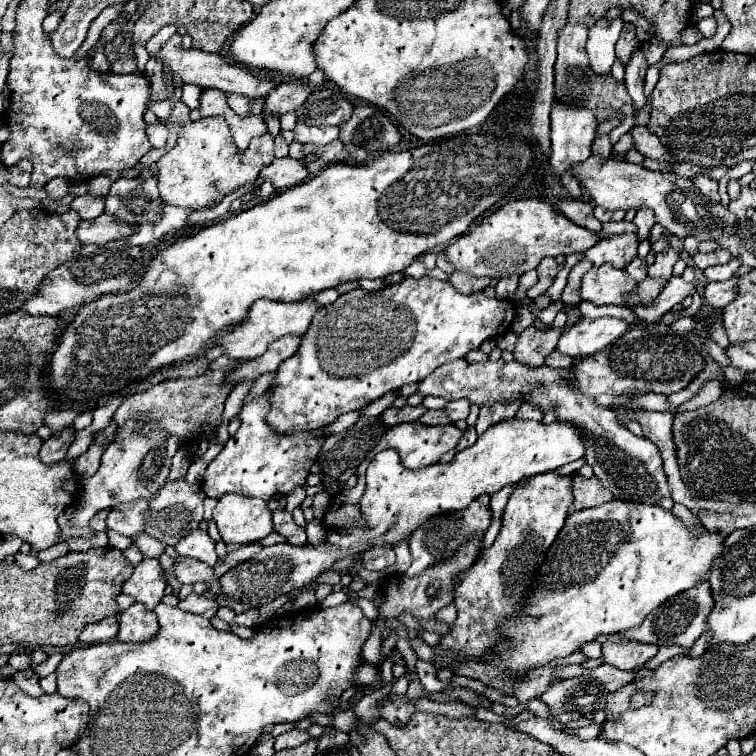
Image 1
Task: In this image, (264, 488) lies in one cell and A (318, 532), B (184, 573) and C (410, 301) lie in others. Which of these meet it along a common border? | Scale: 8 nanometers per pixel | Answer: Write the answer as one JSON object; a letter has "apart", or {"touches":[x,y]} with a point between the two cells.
{"A":"apart","B":"apart","C":{"touches":[278,432]}}

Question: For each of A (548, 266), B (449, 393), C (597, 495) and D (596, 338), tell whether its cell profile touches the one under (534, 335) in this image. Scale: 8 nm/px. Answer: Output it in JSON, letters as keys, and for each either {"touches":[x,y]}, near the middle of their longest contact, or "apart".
{"A":"apart","B":{"touches":[528,364]},"C":"apart","D":{"touches":[558,340]}}

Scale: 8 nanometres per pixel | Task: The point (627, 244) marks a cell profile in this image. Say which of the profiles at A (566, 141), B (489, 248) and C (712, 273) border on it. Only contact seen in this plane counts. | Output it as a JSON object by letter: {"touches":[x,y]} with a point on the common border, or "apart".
{"A":"apart","B":{"touches":[594,244]},"C":"apart"}

